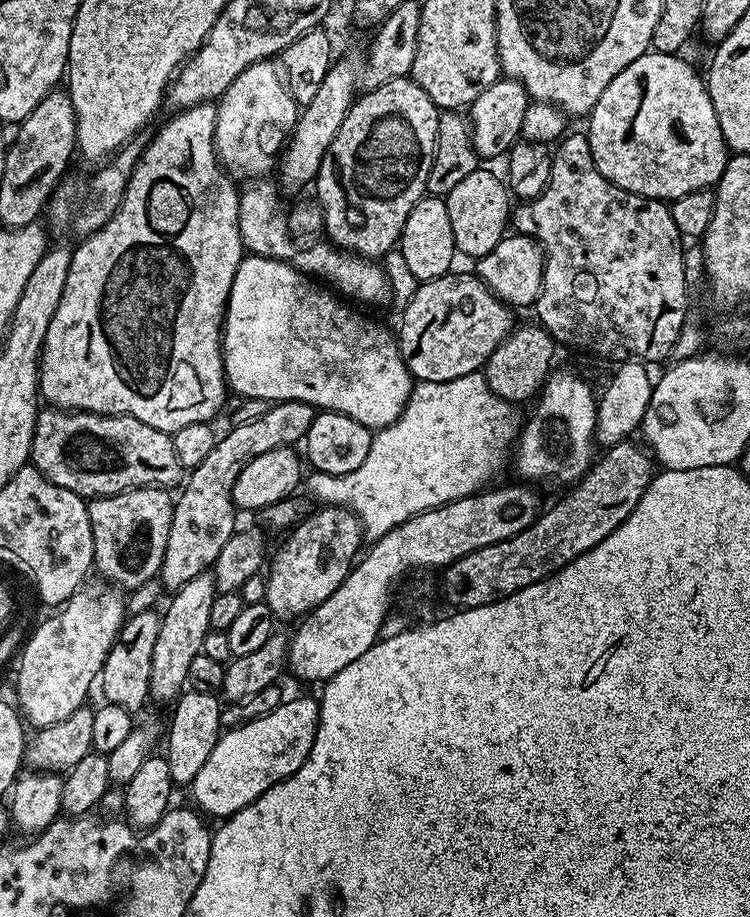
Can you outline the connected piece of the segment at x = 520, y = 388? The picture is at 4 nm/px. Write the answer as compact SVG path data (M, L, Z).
M539 323L524 324L517 327L490 354L484 363L483 373L488 388L495 396L507 400L513 406L520 406L523 400L535 397L541 391L553 371L552 359L556 356L558 345L552 335L541 328Z

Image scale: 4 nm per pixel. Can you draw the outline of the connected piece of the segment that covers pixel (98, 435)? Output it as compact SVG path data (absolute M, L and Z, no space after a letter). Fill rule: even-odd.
M51 406L45 409L45 412L43 409L36 414L30 464L50 482L85 498L116 496L131 488L181 483L186 470L178 462L178 454L169 433L154 430L154 426L146 426L146 422L138 422L138 418L133 416L99 416L93 412L74 412Z

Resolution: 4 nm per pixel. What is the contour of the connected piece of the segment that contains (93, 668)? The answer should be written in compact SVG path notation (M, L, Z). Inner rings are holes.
M92 583L83 585L58 614L33 629L19 653L16 704L25 721L35 729L62 722L87 703L90 688L126 621L125 599L105 583Z

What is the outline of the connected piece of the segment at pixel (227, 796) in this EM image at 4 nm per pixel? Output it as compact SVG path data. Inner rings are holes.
M300 696L297 700L285 699L265 716L221 731L206 764L190 785L196 799L195 807L201 813L227 818L277 784L276 776L283 780L293 776L306 762L314 746L319 721L319 703L313 697L311 700L308 696Z

